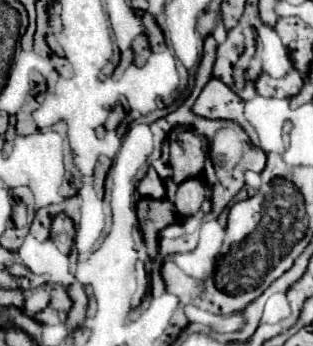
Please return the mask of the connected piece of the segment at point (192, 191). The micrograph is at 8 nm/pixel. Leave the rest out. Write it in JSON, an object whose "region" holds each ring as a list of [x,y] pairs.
{"region":[[[191,178],[179,184],[177,194],[175,194],[175,208],[177,208],[179,218],[197,214],[203,200],[205,200],[205,184],[201,178]]]}

